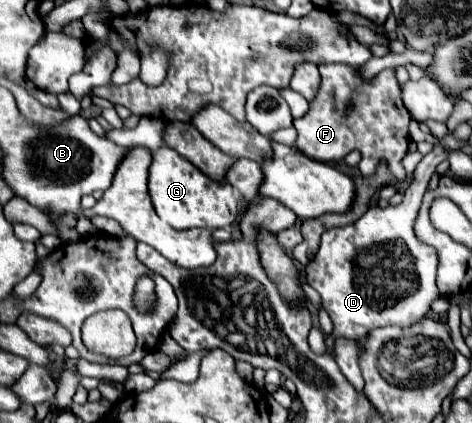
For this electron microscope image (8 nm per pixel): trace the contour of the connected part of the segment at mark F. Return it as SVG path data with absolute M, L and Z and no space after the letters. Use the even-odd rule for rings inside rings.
M321 65L319 67L321 73L321 89L315 97L315 101L311 101L311 109L305 117L297 119L293 125L297 129L297 149L303 151L305 155L313 157L313 159L321 159L321 161L339 161L345 155L349 155L353 149L361 151L363 159L359 163L359 171L361 175L373 175L379 159L387 159L389 167L395 171L395 177L399 181L405 179L405 169L401 167L401 159L407 153L407 145L409 145L409 123L411 123L411 115L403 105L401 99L401 85L397 83L395 77L395 69L383 69L381 73L377 73L371 79L365 79L359 73L359 67L345 67L345 65Z

